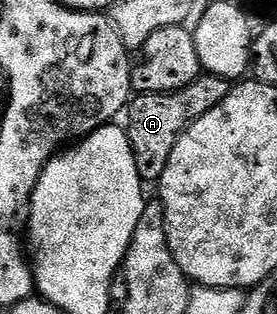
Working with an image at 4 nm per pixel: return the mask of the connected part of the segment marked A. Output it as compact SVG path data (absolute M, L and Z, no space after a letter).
M203 72L197 80L193 80L193 84L180 90L152 94L136 93L132 97L125 111L125 129L129 136L129 144L133 148L133 161L136 162L137 172L143 177L144 183L158 183L180 136L198 118L205 116L205 112L217 108L217 104L221 104L221 100L229 96L231 88L232 83L228 79Z

